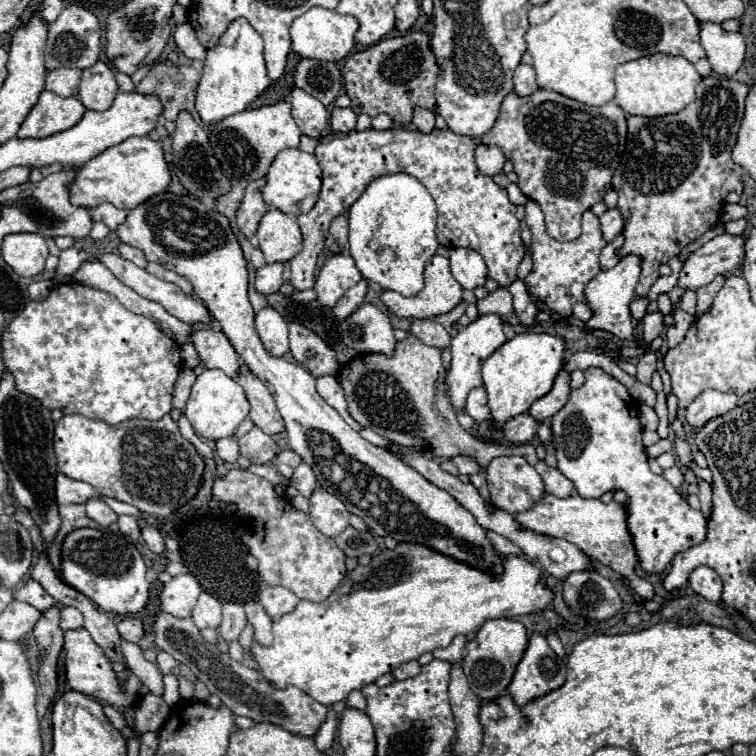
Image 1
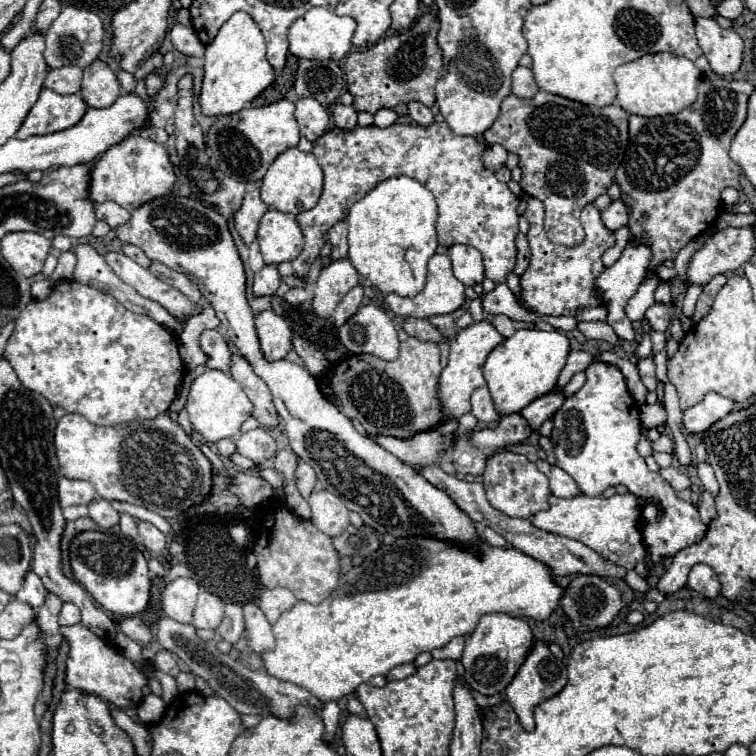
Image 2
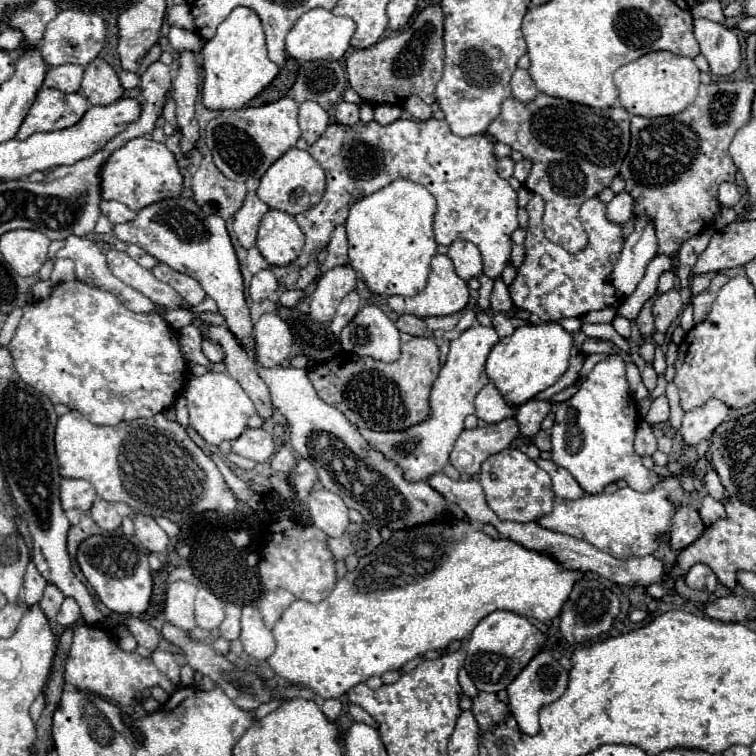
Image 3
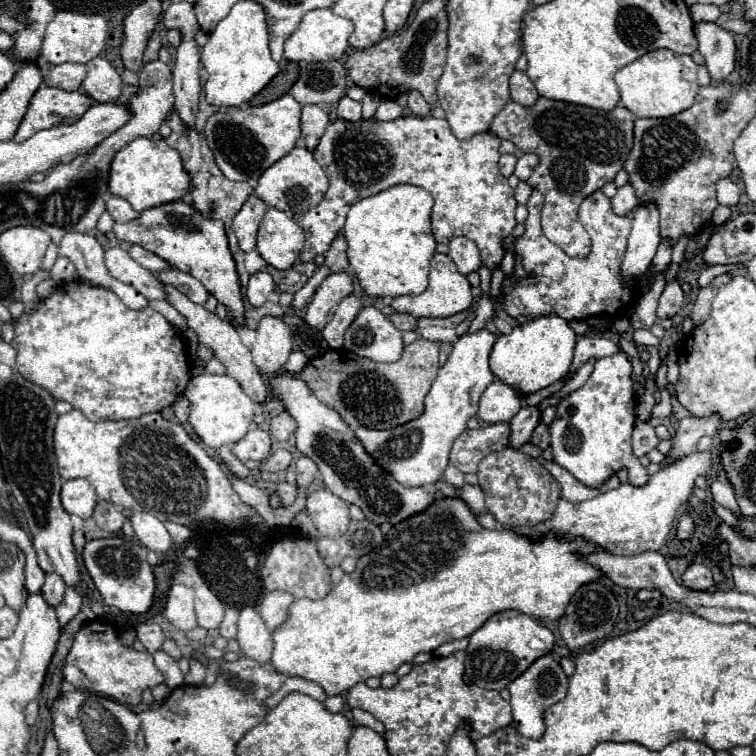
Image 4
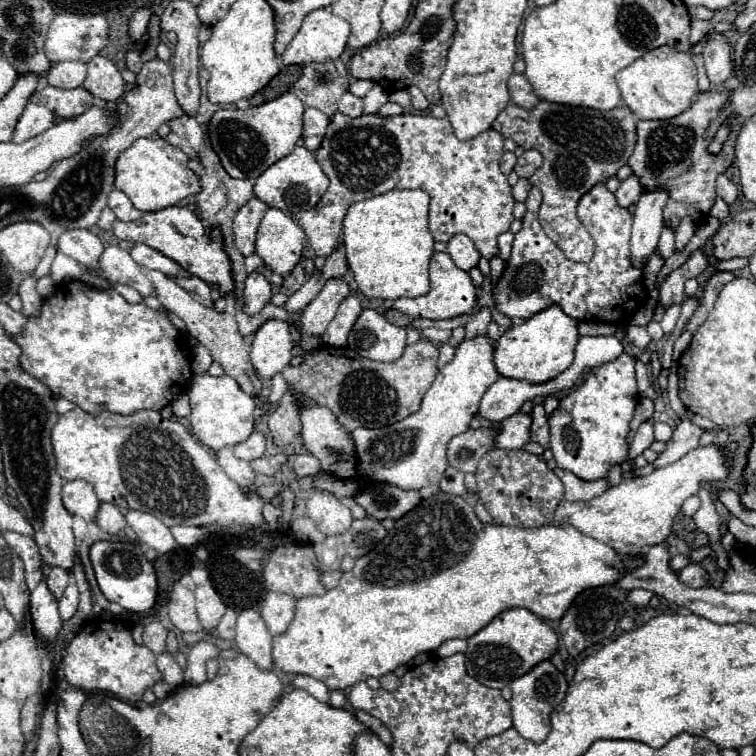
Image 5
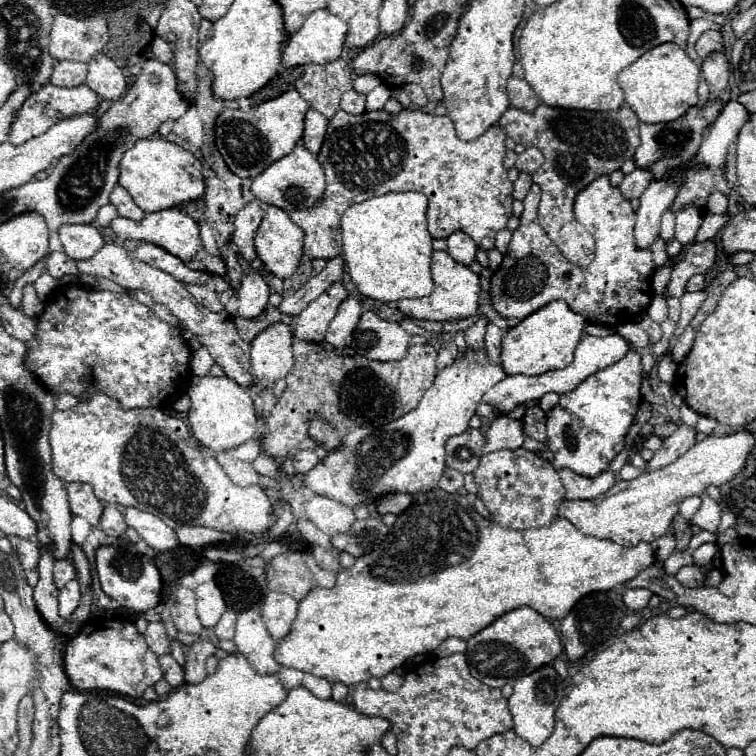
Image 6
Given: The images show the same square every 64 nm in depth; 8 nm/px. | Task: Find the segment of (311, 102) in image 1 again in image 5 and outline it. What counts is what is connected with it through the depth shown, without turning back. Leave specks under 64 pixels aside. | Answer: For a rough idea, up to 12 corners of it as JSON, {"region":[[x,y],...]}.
{"region":[[318,108],[304,110],[304,144],[316,150],[330,120]]}

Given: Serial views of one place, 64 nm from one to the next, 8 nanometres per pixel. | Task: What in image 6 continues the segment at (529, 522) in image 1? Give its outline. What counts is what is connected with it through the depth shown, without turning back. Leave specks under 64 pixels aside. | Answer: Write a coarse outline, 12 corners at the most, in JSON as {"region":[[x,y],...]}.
{"region":[[752,436],[696,442],[558,516],[624,548],[670,532],[684,498],[728,482]]}

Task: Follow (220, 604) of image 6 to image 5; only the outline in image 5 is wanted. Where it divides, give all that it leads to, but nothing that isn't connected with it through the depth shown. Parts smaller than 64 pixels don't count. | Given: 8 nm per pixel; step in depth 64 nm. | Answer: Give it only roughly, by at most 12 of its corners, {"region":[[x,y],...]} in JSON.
{"region":[[212,584],[196,586],[200,626],[212,630],[220,624],[226,606]]}

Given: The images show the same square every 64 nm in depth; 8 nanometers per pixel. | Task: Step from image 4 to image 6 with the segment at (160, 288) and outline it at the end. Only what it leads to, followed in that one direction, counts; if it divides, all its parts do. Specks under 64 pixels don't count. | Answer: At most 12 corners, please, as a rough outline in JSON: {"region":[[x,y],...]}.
{"region":[[110,242],[80,272],[142,290],[126,248]]}

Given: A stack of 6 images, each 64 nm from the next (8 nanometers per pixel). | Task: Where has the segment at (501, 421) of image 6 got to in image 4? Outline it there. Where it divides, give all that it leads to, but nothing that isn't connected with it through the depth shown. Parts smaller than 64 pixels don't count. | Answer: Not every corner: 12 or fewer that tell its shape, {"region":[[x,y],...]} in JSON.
{"region":[[522,406],[510,420],[510,446],[526,444],[540,424],[538,406]]}

